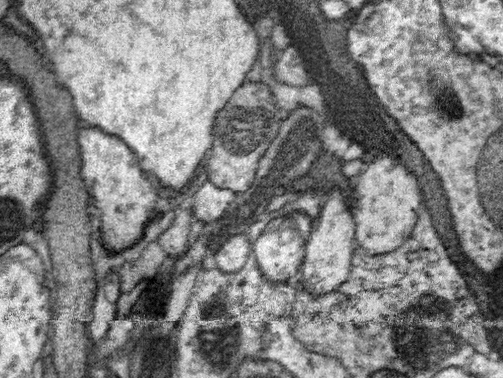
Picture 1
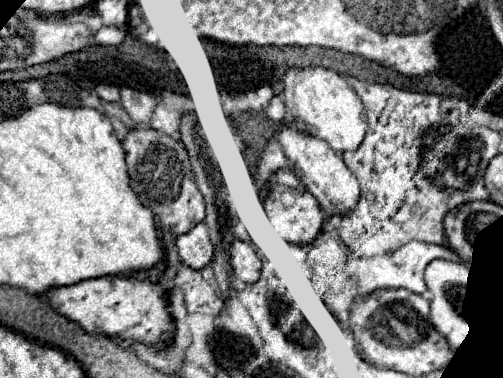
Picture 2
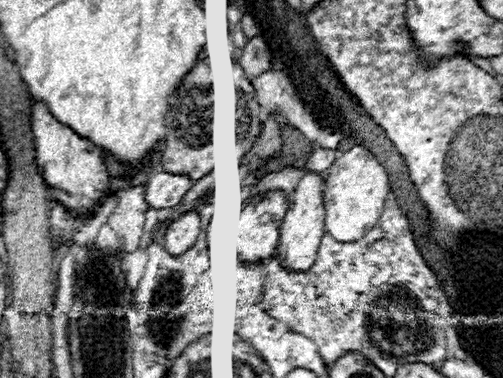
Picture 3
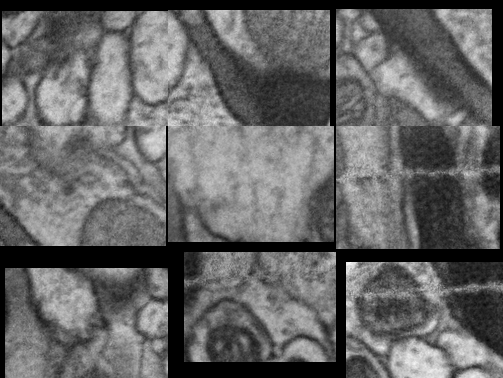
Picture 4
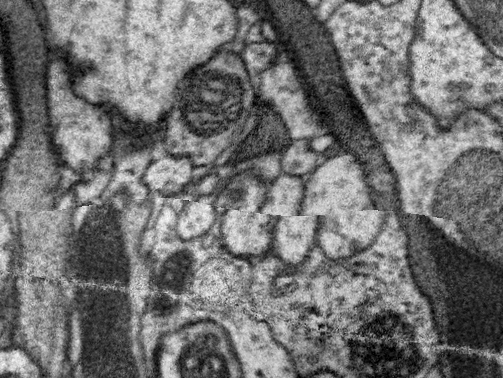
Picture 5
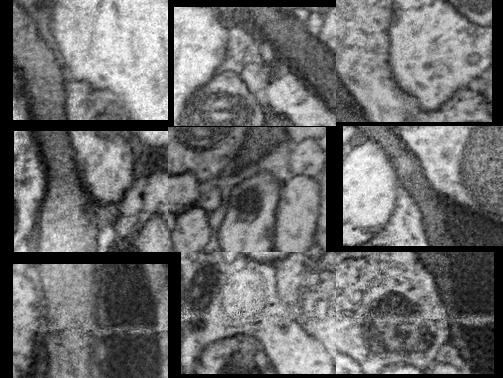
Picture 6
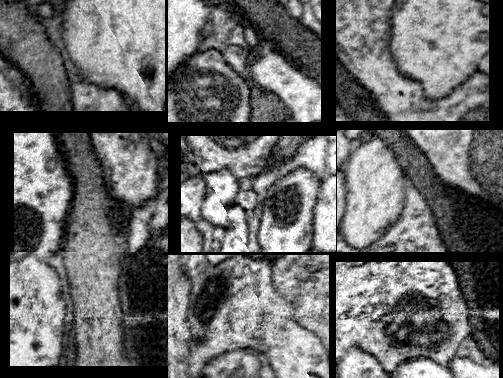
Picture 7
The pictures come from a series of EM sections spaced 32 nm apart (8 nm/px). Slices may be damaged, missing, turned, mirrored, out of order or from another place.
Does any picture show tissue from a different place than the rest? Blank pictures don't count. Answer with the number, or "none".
none

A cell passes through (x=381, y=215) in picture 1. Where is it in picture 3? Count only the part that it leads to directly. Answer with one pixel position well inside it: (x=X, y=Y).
(x=355, y=195)

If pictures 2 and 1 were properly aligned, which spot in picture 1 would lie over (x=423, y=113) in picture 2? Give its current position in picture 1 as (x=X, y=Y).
(x=443, y=284)

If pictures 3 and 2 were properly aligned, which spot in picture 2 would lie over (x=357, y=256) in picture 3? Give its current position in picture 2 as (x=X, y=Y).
(x=379, y=144)

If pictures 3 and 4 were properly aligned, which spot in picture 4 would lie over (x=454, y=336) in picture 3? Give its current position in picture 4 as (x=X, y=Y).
(x=446, y=305)

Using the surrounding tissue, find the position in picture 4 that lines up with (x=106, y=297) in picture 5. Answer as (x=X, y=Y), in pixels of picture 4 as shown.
(x=436, y=183)

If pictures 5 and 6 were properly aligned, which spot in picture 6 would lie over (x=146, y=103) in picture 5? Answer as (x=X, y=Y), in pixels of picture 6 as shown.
(x=163, y=135)

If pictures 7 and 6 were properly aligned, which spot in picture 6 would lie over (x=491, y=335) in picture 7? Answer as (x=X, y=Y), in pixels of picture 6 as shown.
(x=473, y=343)

